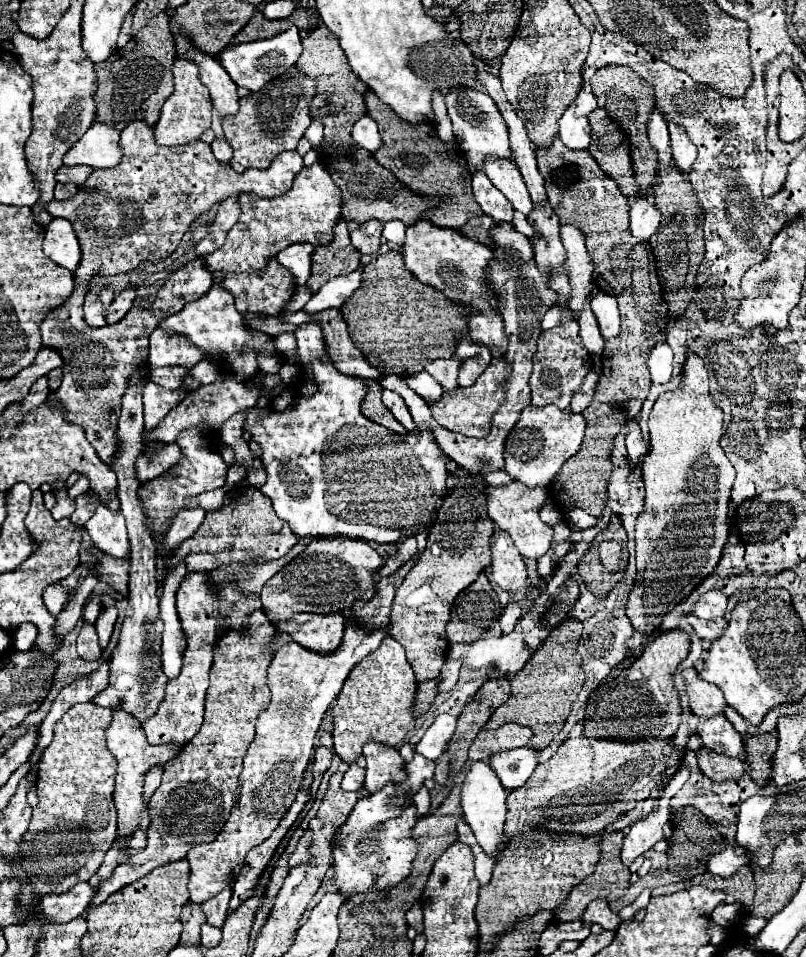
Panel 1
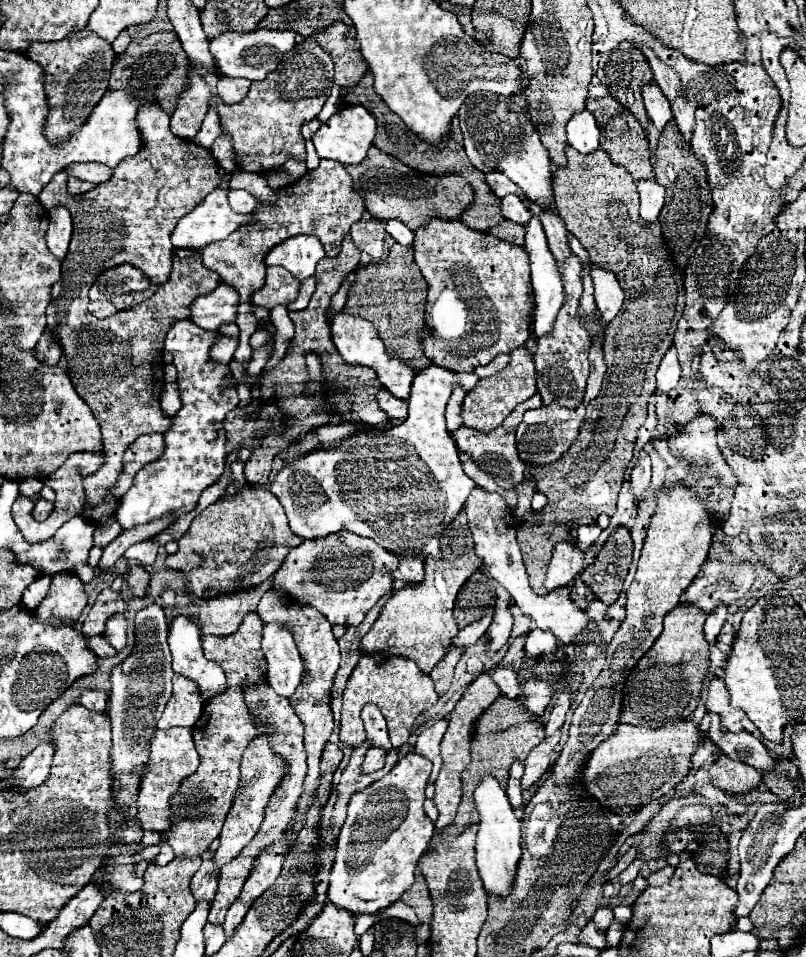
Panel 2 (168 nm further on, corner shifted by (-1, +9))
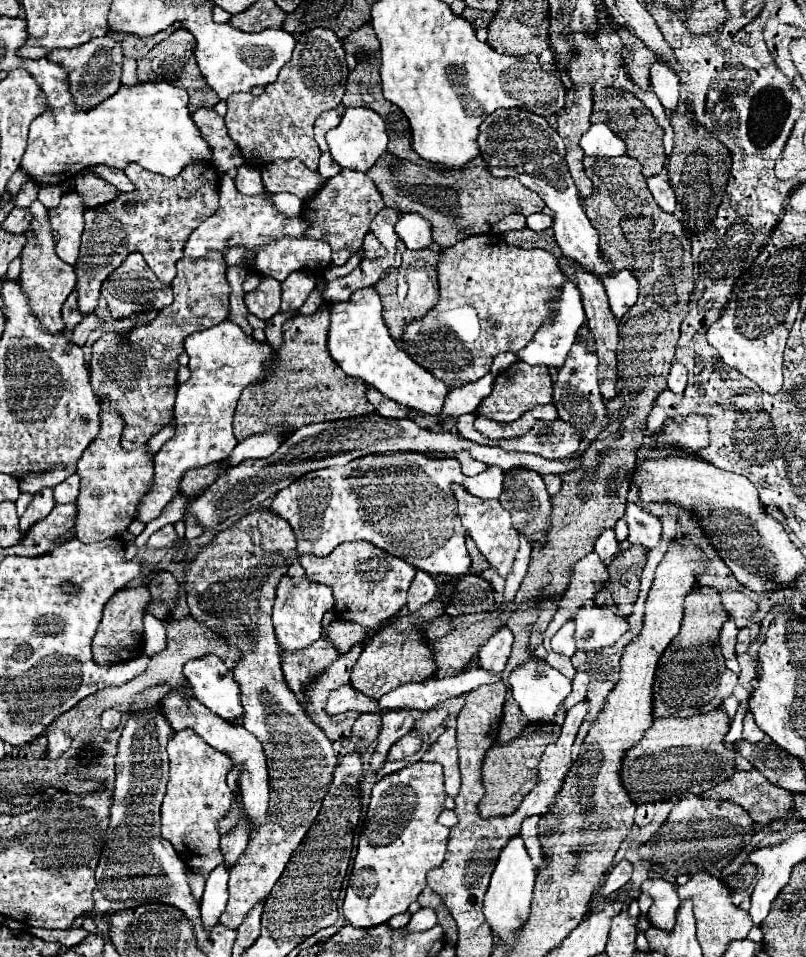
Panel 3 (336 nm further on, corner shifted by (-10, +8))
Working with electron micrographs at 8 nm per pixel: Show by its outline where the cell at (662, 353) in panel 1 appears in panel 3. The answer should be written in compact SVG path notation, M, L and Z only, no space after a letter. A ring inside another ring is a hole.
M673 363L671 371L667 375L667 387L673 393L683 393L685 385L687 385L687 369L683 365L679 365L679 363Z

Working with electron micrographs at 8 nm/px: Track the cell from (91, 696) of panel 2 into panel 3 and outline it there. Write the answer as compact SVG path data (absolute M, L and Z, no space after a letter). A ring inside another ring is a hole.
M107 709L103 715L101 715L101 727L103 729L119 729L121 727L121 713L117 713L115 709Z

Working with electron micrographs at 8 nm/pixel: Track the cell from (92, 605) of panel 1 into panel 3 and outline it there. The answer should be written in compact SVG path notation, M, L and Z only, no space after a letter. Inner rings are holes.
M139 585L135 589L121 589L111 597L111 601L103 609L103 619L93 637L93 661L99 665L115 665L123 661L131 661L141 655L143 641L143 617L149 609L149 589L147 585Z

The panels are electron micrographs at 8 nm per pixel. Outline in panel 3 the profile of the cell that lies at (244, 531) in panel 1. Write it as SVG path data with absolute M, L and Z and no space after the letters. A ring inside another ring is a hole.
M269 509L255 511L241 521L237 521L231 529L219 533L213 537L213 541L197 553L197 557L189 563L187 571L187 603L191 617L199 623L203 623L207 629L217 633L221 639L225 639L227 645L239 649L239 661L233 669L233 675L241 687L241 701L245 709L245 721L243 727L255 735L267 757L267 769L269 769L269 813L267 821L257 827L247 843L247 849L241 853L237 863L231 867L231 879L229 879L229 903L225 911L221 913L221 923L227 927L239 927L247 913L257 905L263 903L277 879L281 877L291 853L301 843L309 827L313 825L315 817L319 815L321 803L327 795L327 787L333 779L333 769L339 763L337 755L331 747L331 741L325 737L325 733L311 721L311 717L305 713L301 703L297 703L297 697L287 687L281 671L281 659L279 659L279 645L275 639L275 629L271 621L271 609L275 599L275 589L283 573L289 569L291 561L297 557L295 553L295 539L293 529L283 521L277 519Z

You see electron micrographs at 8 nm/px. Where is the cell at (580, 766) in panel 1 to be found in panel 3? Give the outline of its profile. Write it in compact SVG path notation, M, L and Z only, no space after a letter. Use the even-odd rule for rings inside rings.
M723 707L687 719L655 719L645 739L641 739L637 747L629 749L623 759L621 777L631 799L641 805L681 797L687 791L693 791L693 795L701 795L703 791L727 781L729 775L733 775L735 771L737 759L735 747L725 745L723 741L729 731L729 725L731 719Z

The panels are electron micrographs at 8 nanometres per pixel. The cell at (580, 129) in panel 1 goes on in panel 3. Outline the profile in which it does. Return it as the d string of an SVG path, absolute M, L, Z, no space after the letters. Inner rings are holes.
M597 123L581 137L581 149L593 157L621 157L627 147L605 123Z

